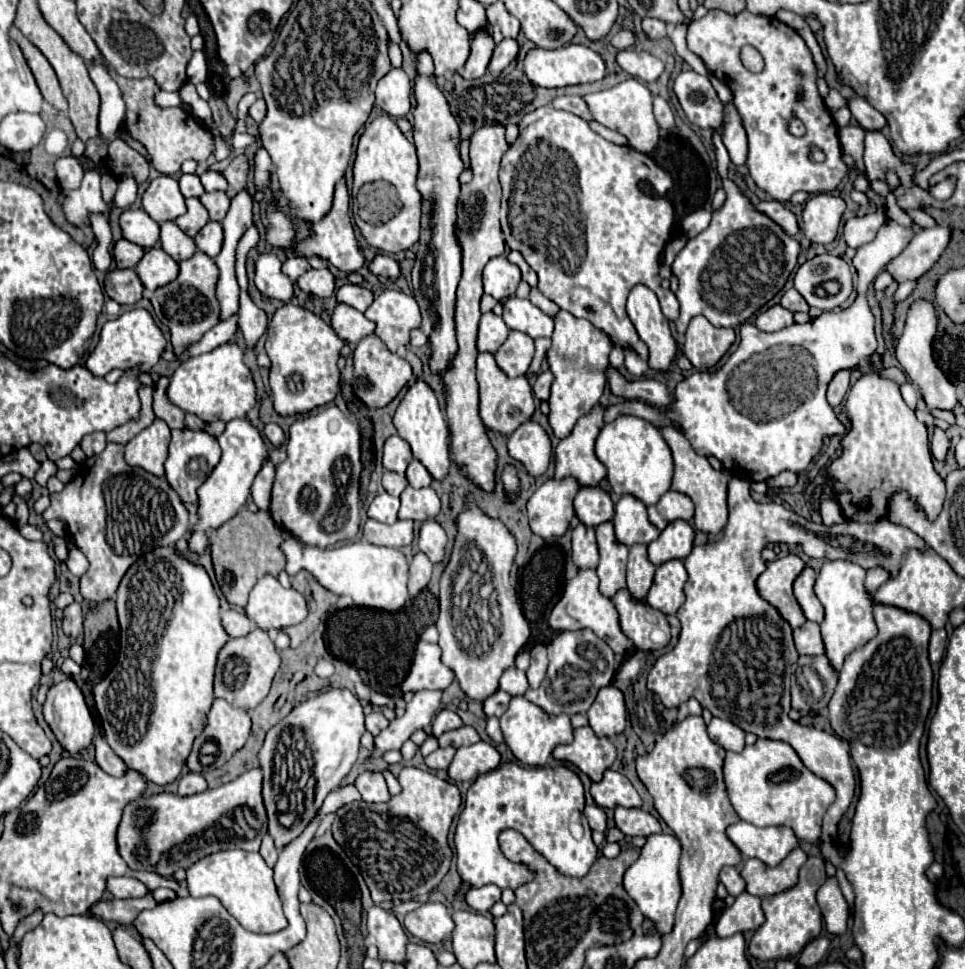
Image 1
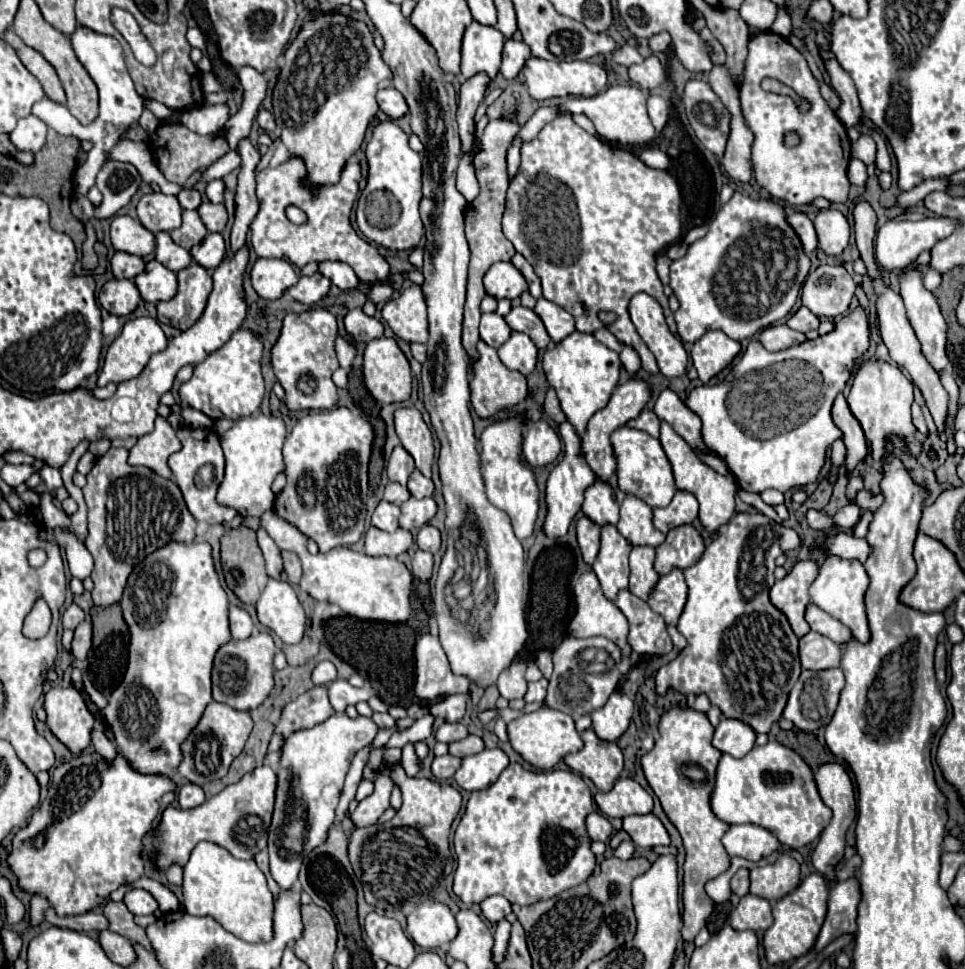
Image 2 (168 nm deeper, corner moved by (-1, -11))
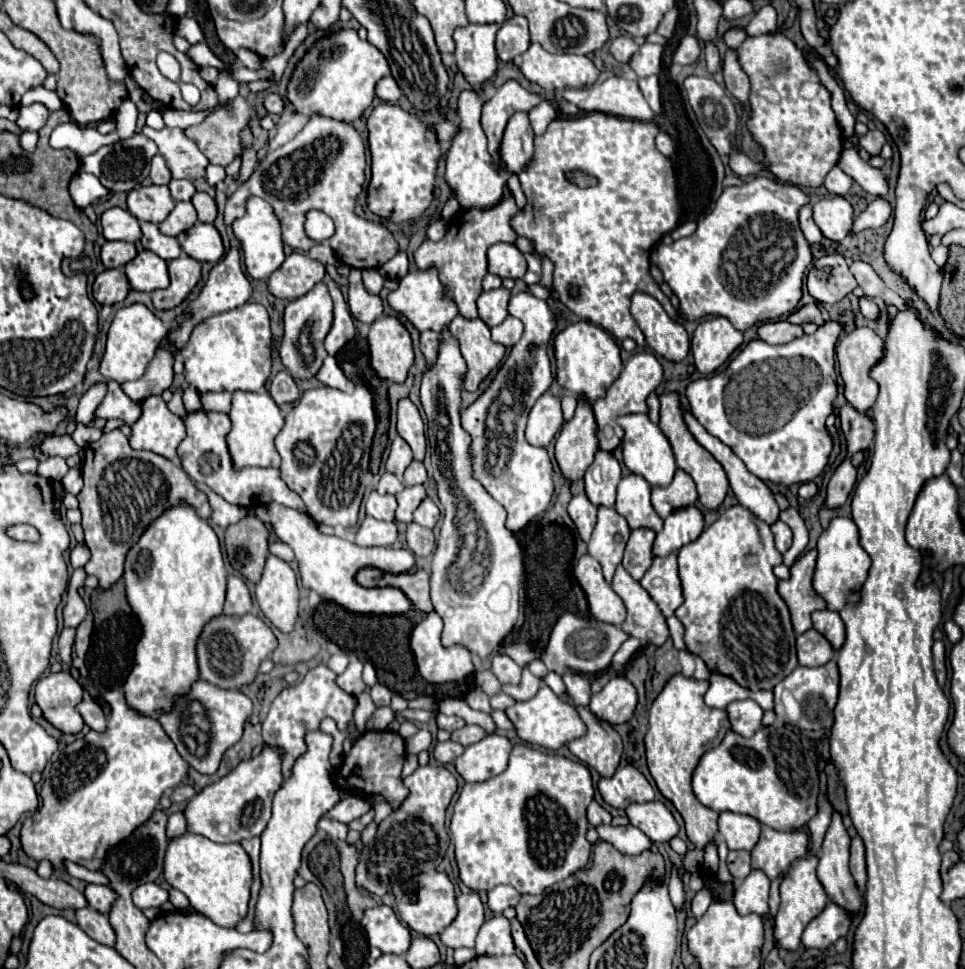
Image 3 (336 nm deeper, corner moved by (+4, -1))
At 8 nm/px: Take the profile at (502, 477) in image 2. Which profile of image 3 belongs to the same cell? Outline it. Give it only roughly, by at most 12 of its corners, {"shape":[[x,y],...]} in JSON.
{"shape":[[528,292],[524,334],[462,410],[474,476],[518,532],[554,492],[530,408],[554,380],[556,314]]}

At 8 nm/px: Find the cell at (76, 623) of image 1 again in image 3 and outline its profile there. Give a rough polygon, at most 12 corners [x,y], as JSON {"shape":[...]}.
{"shape":[[88,616],[76,628],[74,650],[84,658],[90,646],[92,618]]}

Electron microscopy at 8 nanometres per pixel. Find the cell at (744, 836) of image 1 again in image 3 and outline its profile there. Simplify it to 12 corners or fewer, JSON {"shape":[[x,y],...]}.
{"shape":[[722,812],[718,830],[730,850],[752,850],[760,822]]}

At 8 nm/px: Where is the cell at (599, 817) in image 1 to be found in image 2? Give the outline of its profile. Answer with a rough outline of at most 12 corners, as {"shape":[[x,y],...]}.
{"shape":[[593,812],[587,816],[591,840],[607,842],[613,834],[609,820]]}

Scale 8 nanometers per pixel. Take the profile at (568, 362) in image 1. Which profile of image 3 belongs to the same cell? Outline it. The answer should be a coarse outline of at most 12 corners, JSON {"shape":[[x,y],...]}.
{"shape":[[576,322],[554,338],[556,382],[604,398],[622,370],[616,340]]}

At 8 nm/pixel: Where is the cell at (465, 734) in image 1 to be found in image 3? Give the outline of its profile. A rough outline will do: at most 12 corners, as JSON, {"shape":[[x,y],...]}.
{"shape":[[464,726],[452,732],[452,742],[470,746],[486,736],[480,726]]}

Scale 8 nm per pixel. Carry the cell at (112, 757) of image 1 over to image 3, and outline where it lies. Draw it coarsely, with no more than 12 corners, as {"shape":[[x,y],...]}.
{"shape":[[90,698],[76,706],[92,730],[106,730],[102,708]]}

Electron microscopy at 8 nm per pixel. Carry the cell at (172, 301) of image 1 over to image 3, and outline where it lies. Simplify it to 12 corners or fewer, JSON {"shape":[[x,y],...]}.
{"shape":[[188,254],[170,260],[170,286],[152,292],[156,310],[180,306],[202,278]]}

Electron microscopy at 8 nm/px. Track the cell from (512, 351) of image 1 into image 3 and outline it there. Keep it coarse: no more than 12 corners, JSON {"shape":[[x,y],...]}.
{"shape":[[508,316],[492,328],[492,340],[512,348],[522,338],[522,322]]}

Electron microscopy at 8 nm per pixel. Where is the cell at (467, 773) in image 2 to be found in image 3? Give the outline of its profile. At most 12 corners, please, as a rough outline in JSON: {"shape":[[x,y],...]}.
{"shape":[[500,734],[470,744],[454,760],[466,782],[484,782],[508,766],[512,744]]}

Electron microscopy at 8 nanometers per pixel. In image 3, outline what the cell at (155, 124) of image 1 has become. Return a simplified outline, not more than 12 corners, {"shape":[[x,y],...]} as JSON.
{"shape":[[242,96],[184,130],[210,164],[242,152],[238,132],[254,116]]}

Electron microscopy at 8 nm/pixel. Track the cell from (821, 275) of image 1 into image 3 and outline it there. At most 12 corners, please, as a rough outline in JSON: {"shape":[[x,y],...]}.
{"shape":[[840,254],[818,258],[808,294],[836,304],[856,288]]}

